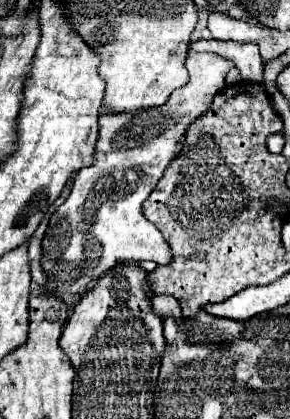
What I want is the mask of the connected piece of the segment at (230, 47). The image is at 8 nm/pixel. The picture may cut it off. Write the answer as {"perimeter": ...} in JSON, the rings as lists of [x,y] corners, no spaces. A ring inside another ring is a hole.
{"perimeter":[[[196,41],[192,43],[194,51],[212,51],[216,55],[222,55],[224,59],[230,59],[240,71],[244,71],[244,79],[252,83],[262,83],[262,59],[258,53],[258,47],[254,43],[234,43],[234,41]]]}

